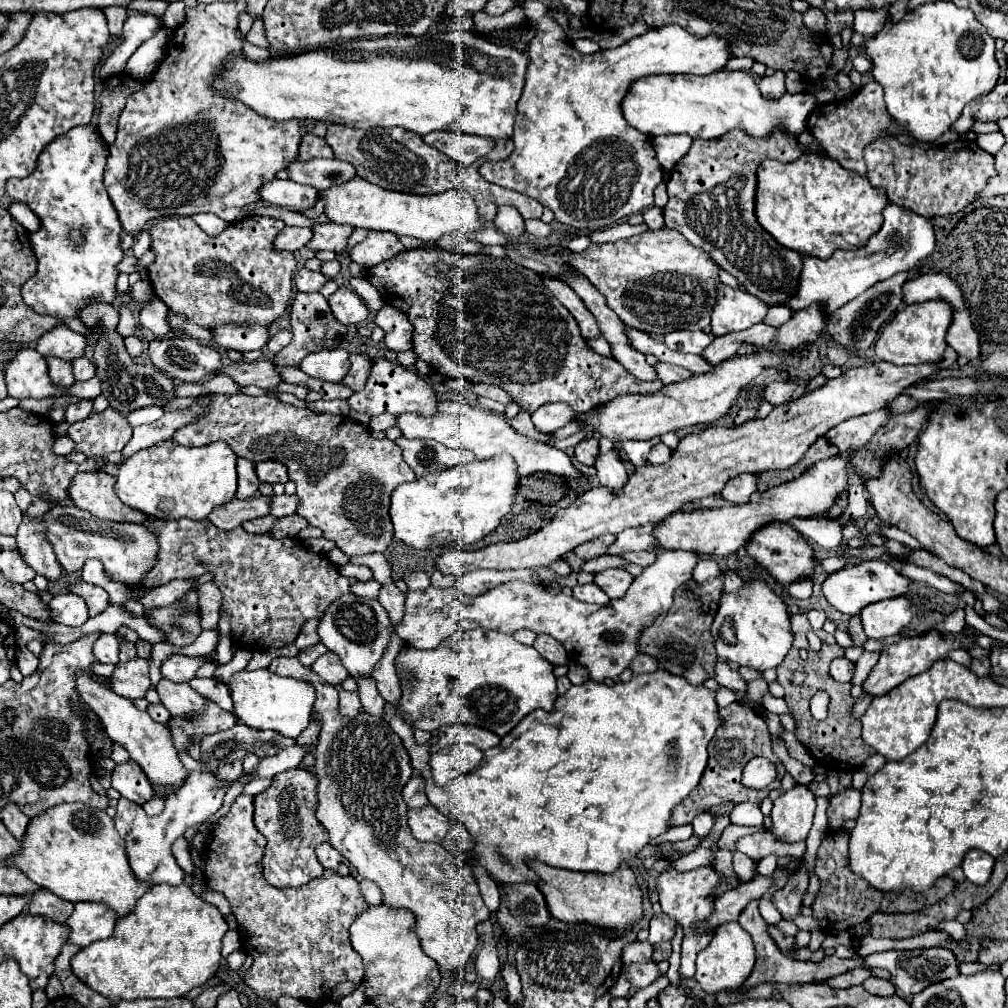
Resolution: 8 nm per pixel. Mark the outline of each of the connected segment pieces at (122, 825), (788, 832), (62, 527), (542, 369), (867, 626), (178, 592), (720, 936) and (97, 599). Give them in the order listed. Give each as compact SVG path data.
M191 773L187 777L187 781L183 783L183 787L165 799L165 809L157 817L149 817L141 805L121 797L117 803L115 827L121 835L125 835L127 859L131 863L131 871L133 871L135 879L151 883L151 885L157 885L157 883L179 885L179 883L183 883L185 873L175 863L171 845L189 827L203 823L211 815L215 815L223 805L223 797L225 797L225 791L223 791L223 787L219 787L219 779L215 779L213 773Z
M795 785L773 801L773 835L787 843L807 839L813 825L813 811L815 795L807 789L807 785Z
M63 505L53 507L45 515L45 525L47 525L47 539L55 549L57 561L69 573L81 569L85 565L85 559L93 557L103 563L111 579L121 581L129 587L137 587L141 585L147 571L151 571L153 565L157 563L157 553L159 553L157 535L153 531L147 531L145 525L103 521L91 515L89 511L77 507L63 507Z
M411 249L411 251L401 251L399 255L391 257L387 261L381 261L379 265L369 267L365 271L365 277L379 291L379 295L383 297L383 301L387 305L397 307L399 311L403 311L409 317L409 321L413 325L413 335L415 335L413 353L417 355L417 359L421 359L427 365L431 365L443 377L463 377L463 379L467 379L471 383L491 383L491 385L497 385L497 387L505 389L513 397L513 401L521 409L525 409L529 413L537 411L545 403L555 403L555 401L563 401L563 403L575 407L575 411L585 413L589 409L595 409L595 407L601 407L601 405L609 403L617 395L623 395L623 393L655 393L655 391L659 391L663 387L661 381L639 381L625 367L619 367L619 363L615 363L615 359L603 357L603 355L595 353L587 345L587 341L581 337L579 327L577 327L573 315L547 291L547 287L543 287L541 277L535 271L531 271L531 269L523 269L523 267L511 263L509 259L503 259L501 263L495 263L491 257L483 257L483 255L461 255L461 257L457 257L457 253L443 251L443 249Z
M907 597L873 603L861 611L863 631L869 639L885 639L897 635L911 621L911 605Z
M175 579L167 585L151 589L149 593L143 593L143 589L135 589L135 595L141 597L141 603L145 605L145 611L149 611L149 609L155 609L155 607L171 605L173 601L181 599L185 593L189 593L195 587L197 587L197 583L193 579L191 581L189 579Z
M737 921L723 923L721 927L715 929L711 943L703 951L697 953L695 981L701 985L705 993L711 993L711 995L719 991L739 989L743 981L747 979L747 975L751 973L753 963L755 963L755 949L753 949L753 943L747 931L743 931L743 927L739 927Z
M79 581L79 583L67 585L67 591L71 591L71 593L85 599L87 609L89 609L89 617L95 617L95 615L103 613L107 609L107 605L109 605L107 591L103 587L97 587L97 585L89 585L85 581Z

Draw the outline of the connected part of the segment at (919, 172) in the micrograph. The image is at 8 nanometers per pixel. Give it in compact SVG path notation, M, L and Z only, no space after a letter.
M893 137L879 139L865 147L867 177L875 187L883 187L891 203L923 217L953 215L975 203L987 181L997 175L993 155L973 141L953 141L941 147L923 149L915 143L901 143Z

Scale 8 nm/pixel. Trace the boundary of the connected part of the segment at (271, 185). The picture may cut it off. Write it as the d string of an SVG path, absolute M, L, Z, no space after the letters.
M273 179L259 189L261 201L265 201L267 205L285 207L285 209L291 209L291 211L313 207L315 201L317 201L317 193L319 191L315 191L315 187L291 183L289 179L287 181Z

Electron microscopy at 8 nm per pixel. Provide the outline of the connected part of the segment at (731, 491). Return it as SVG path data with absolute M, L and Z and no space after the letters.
M747 473L747 475L739 475L739 479L731 479L731 483L727 483L725 491L721 493L721 497L727 503L743 505L755 491L757 491L757 475Z

